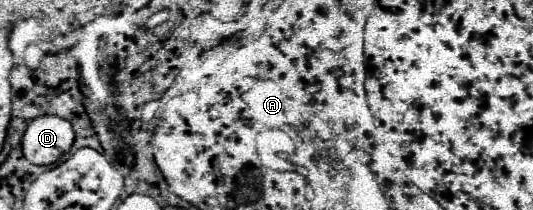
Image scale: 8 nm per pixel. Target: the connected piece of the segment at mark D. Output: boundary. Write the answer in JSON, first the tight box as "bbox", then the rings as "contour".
{"bbox":[22,116,72,164],"contour":[[[38,116],[22,136],[22,150],[32,164],[52,164],[72,148],[72,142],[70,122],[58,116]]]}

